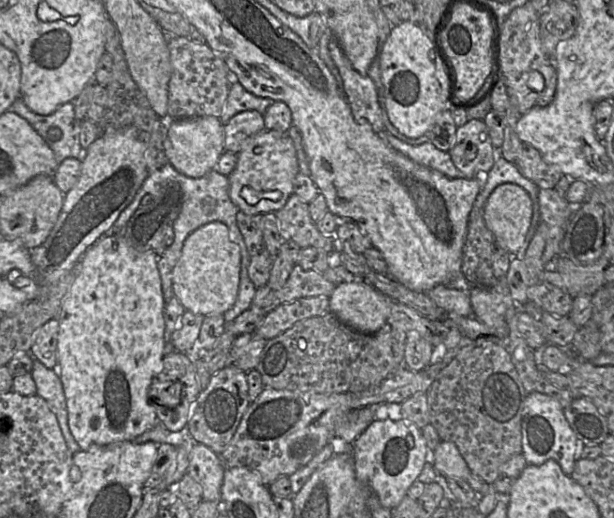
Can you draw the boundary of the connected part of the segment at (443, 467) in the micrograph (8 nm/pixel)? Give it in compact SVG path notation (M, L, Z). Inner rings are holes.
M441 440L435 450L430 452L430 458L437 474L445 478L459 478L467 481L472 474L453 442Z

